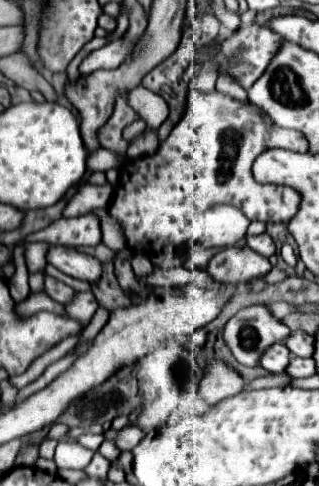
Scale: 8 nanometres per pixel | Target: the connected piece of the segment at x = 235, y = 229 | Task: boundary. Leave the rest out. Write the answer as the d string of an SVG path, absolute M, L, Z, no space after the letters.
M217 204L203 214L203 226L205 232L197 244L201 248L225 248L245 238L249 220L241 210L231 208L229 204Z

